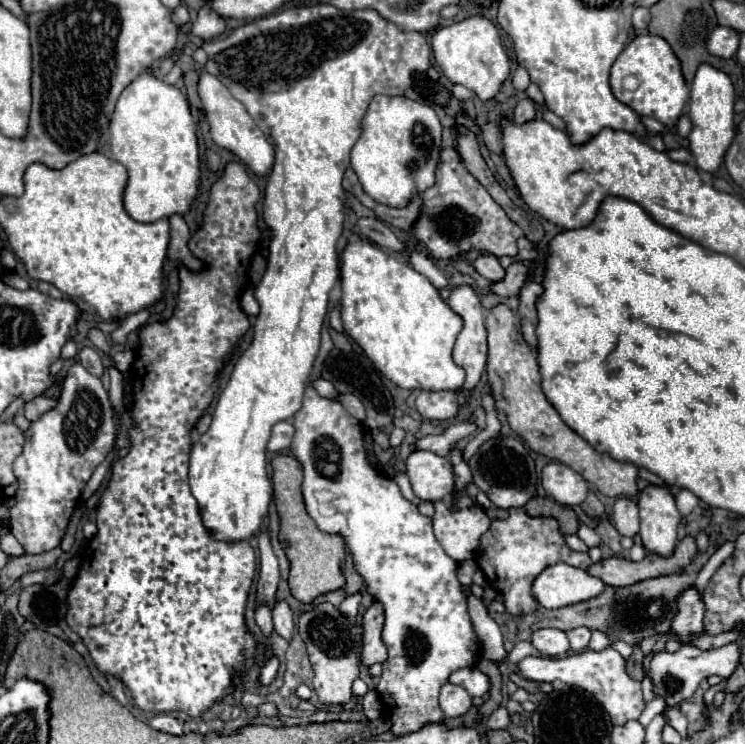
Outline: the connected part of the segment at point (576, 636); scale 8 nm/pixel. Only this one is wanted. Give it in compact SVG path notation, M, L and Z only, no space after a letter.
M578 627L578 629L572 629L570 633L566 633L568 639L570 639L570 649L572 651L582 651L588 647L588 641L590 641L590 629L586 627Z

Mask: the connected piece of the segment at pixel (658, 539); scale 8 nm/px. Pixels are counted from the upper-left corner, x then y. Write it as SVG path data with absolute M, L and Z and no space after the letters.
M650 485L640 491L640 537L648 553L670 557L676 547L676 529L680 525L680 513L676 501L666 487Z

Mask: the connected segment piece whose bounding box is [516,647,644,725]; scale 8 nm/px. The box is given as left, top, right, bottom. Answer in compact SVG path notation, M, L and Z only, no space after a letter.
M606 647L604 651L582 651L570 657L560 657L560 659L548 659L548 657L526 657L518 661L518 673L530 681L562 681L568 685L582 687L590 695L594 695L606 713L610 715L614 725L624 725L626 721L638 719L640 713L644 711L644 699L642 699L642 687L638 681L634 681L626 673L626 659L612 647Z

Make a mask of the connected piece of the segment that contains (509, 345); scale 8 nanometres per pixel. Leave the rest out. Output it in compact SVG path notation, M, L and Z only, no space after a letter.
M496 305L486 317L488 329L488 381L492 385L496 407L508 417L514 433L518 433L532 451L542 453L554 461L570 465L588 483L592 483L606 497L634 497L638 495L638 467L614 461L608 453L598 453L588 441L574 433L556 413L540 387L540 369L536 353L524 341L516 315L506 305Z

